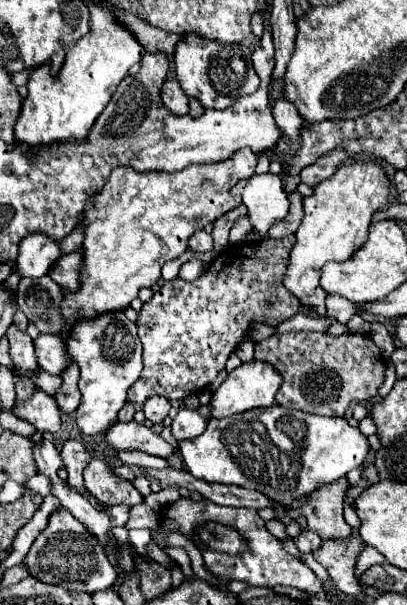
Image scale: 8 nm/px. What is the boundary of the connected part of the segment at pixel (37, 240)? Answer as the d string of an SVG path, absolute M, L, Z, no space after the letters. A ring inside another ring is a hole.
M30 234L20 242L16 272L20 278L40 278L48 274L50 266L60 258L58 242L46 234Z

